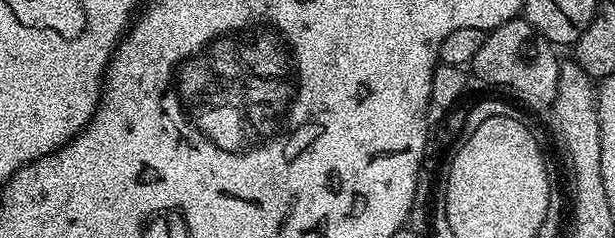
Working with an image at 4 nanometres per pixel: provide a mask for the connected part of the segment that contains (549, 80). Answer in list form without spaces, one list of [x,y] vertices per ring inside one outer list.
[[[509,19],[504,25],[495,27],[487,34],[484,45],[476,52],[472,64],[472,75],[483,79],[490,87],[503,87],[515,91],[525,106],[553,108],[558,92],[558,65],[560,56],[555,48],[536,28],[525,19]]]

